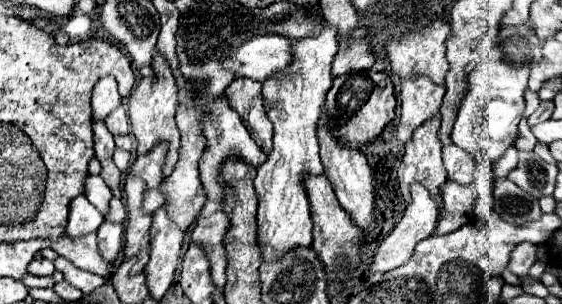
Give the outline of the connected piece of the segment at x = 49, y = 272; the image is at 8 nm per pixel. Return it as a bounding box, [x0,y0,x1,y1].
[27,258,55,276]

